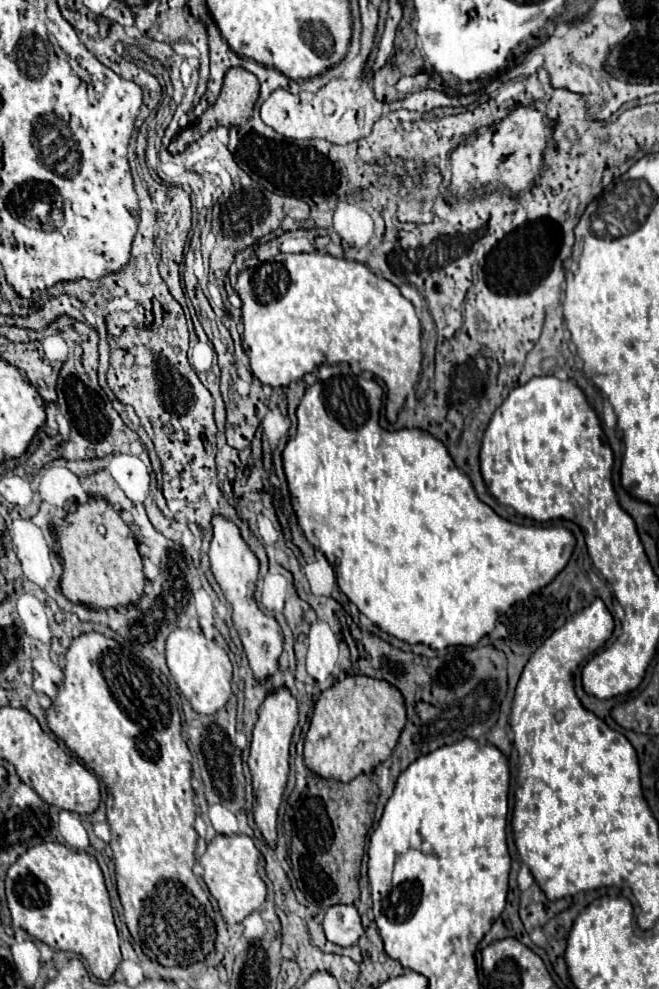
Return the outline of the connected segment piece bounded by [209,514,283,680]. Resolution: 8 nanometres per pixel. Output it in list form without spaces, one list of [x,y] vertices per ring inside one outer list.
[[[215,514],[211,518],[211,526],[213,526],[213,540],[211,540],[211,548],[209,548],[211,572],[217,580],[217,584],[221,586],[227,602],[231,604],[233,624],[235,624],[235,630],[239,632],[239,638],[243,642],[243,648],[245,648],[247,660],[253,668],[253,674],[255,674],[255,678],[263,680],[263,678],[275,674],[275,670],[277,670],[277,660],[283,650],[283,634],[281,634],[277,620],[263,614],[253,598],[257,576],[259,576],[259,560],[255,558],[251,548],[245,544],[239,528],[231,520]]]

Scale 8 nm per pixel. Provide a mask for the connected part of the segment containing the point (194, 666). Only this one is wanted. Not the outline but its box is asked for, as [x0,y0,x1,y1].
[167,628,231,714]

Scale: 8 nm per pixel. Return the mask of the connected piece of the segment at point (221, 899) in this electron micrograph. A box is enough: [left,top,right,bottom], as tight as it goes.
[199,834,267,924]

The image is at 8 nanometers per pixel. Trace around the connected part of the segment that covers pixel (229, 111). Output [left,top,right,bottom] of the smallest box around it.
[211,68,259,126]

